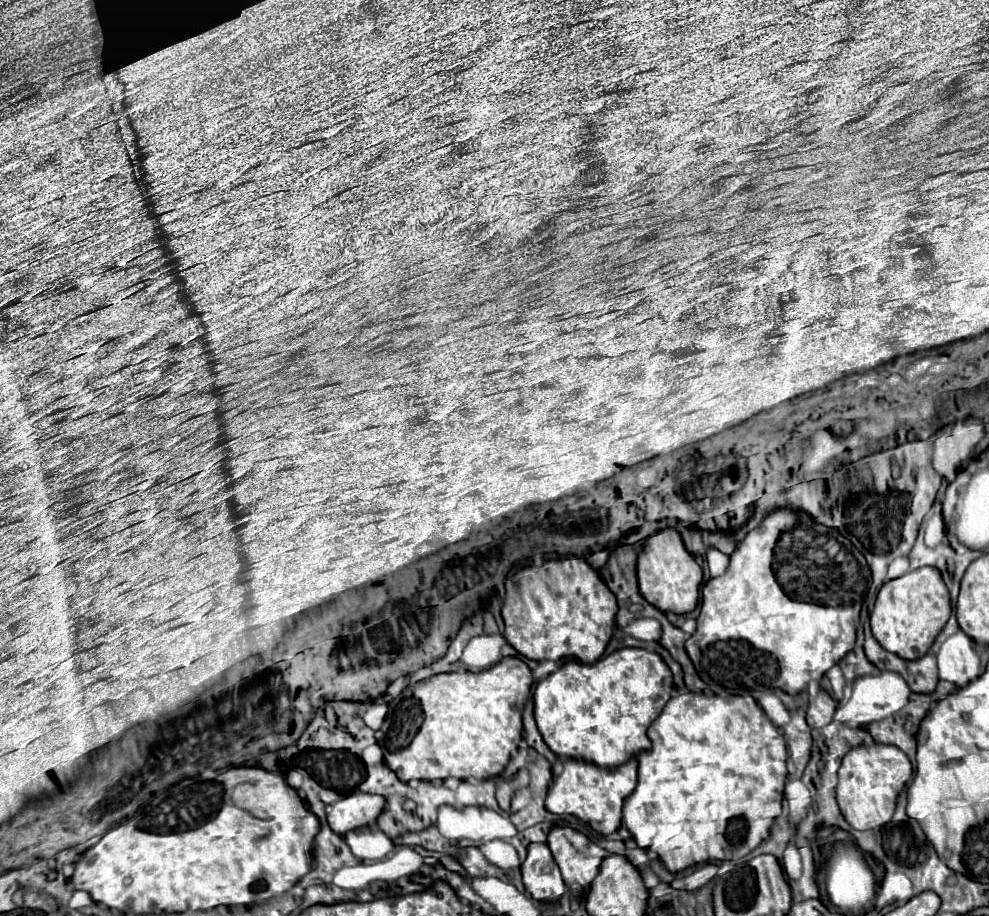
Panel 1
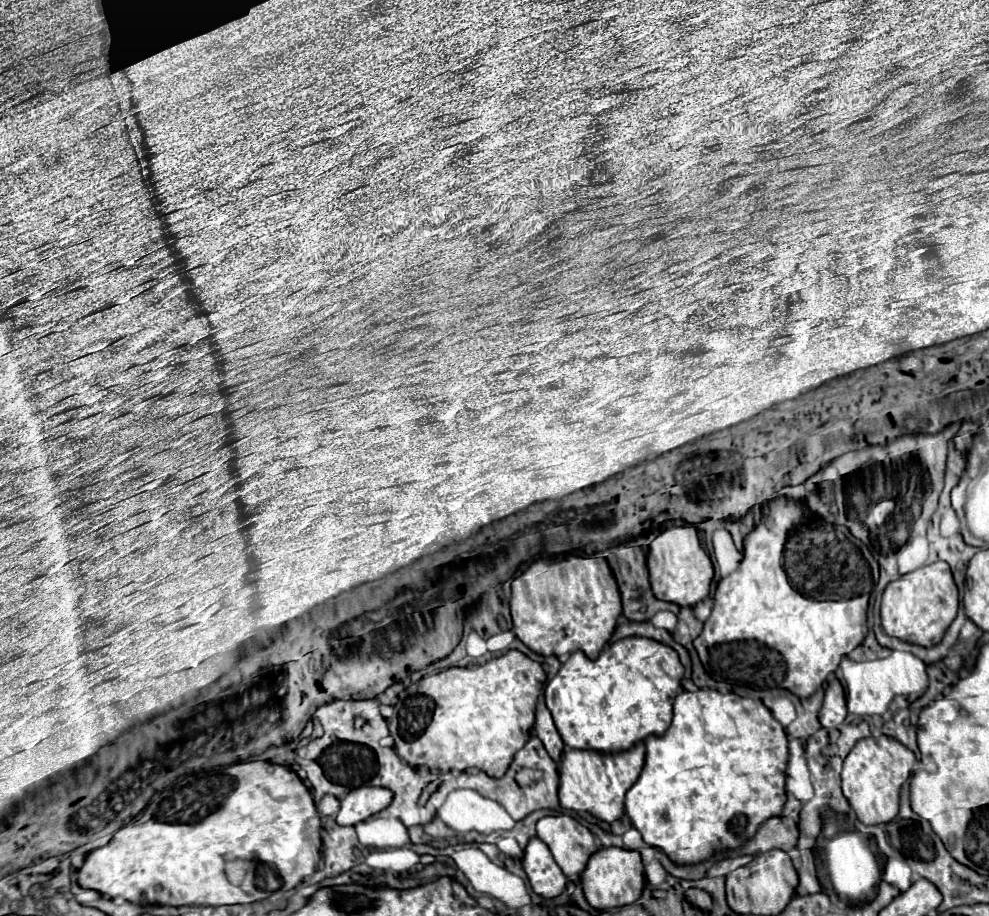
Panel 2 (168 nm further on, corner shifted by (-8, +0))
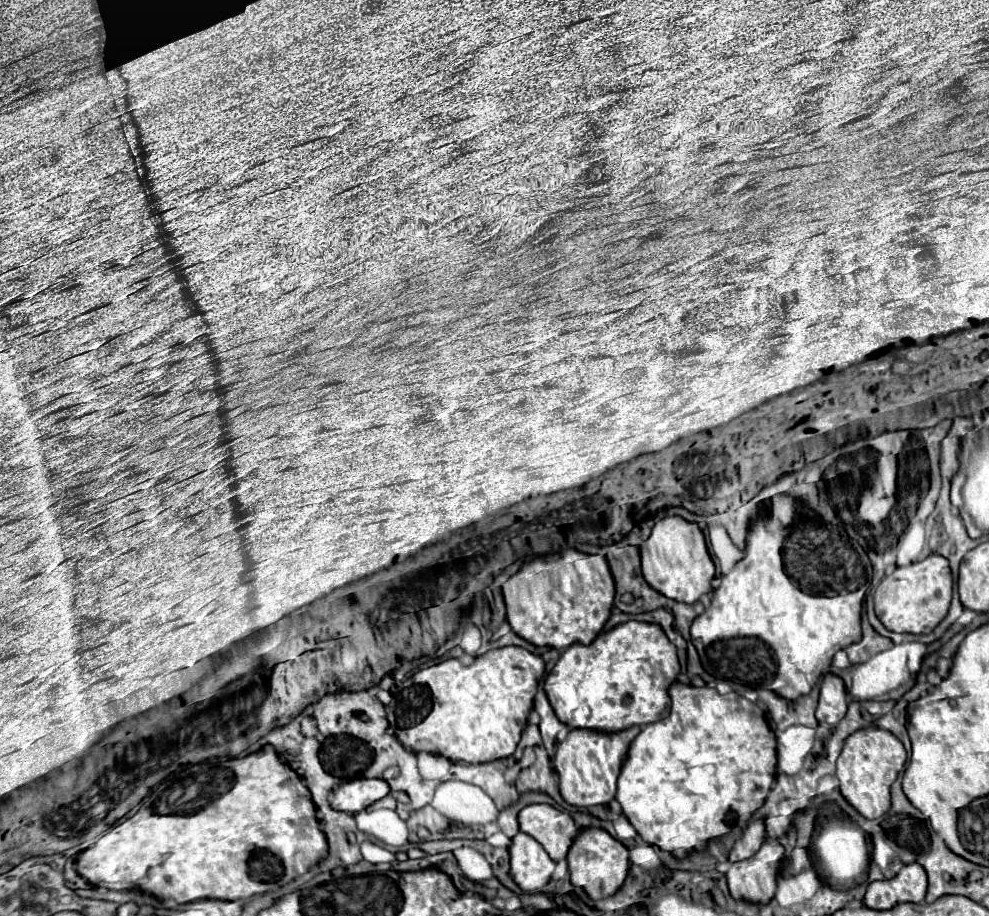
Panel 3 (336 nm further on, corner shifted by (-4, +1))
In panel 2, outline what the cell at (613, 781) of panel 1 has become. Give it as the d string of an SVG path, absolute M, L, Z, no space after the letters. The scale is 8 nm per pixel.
M644 744L618 754L600 754L594 750L566 750L560 762L560 806L576 812L590 812L598 820L616 822L624 814L624 796L638 780L644 768Z

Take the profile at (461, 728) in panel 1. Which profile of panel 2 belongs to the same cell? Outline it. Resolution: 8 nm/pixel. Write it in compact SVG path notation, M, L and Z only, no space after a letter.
M510 650L508 654L492 658L482 666L448 668L434 676L424 676L416 684L418 686L416 694L404 698L400 708L394 708L394 714L388 718L388 730L390 736L394 738L394 750L412 768L424 766L428 770L440 770L440 772L450 772L450 770L464 772L468 768L476 768L492 778L502 778L514 754L530 738L536 700L540 696L544 682L546 674L542 666L518 650Z

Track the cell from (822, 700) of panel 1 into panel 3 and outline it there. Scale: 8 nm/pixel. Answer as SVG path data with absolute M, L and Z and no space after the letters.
M826 673L820 687L816 719L820 723L834 725L846 715L846 707L848 707L848 695L846 695L844 681L834 673Z

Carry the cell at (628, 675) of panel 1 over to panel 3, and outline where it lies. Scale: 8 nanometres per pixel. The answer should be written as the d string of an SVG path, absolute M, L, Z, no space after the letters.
M626 621L610 631L600 631L590 645L574 643L570 645L550 671L544 681L546 695L558 715L558 719L570 727L596 729L596 731L622 731L632 725L648 725L664 719L670 711L668 689L676 681L680 663L676 657L676 647L668 641L666 633L656 623Z

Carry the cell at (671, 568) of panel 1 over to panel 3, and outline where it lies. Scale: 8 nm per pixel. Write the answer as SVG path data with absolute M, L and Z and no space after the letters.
M682 517L660 519L650 537L640 545L642 555L642 575L652 589L666 595L668 599L682 603L696 603L702 593L712 591L712 579L716 575L714 561L706 549L704 533L696 523Z

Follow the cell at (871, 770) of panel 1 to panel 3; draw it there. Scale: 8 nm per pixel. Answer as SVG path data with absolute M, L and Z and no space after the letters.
M870 725L854 731L844 741L844 749L836 763L836 777L846 801L866 819L878 819L890 809L890 785L906 763L906 749L890 731Z

